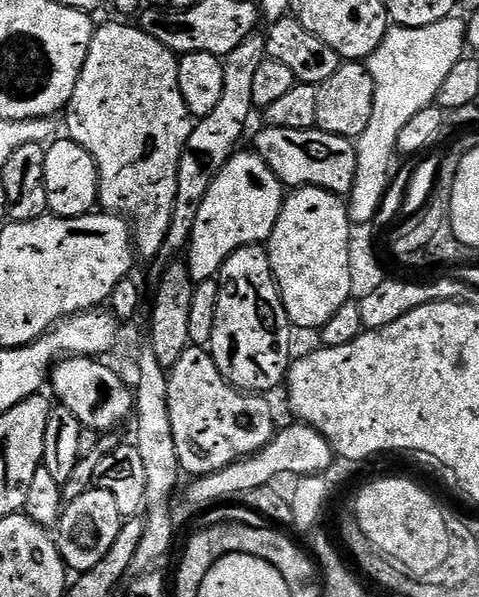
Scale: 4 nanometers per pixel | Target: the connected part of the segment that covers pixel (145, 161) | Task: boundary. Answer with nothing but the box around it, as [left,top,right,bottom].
[66,22,194,260]

